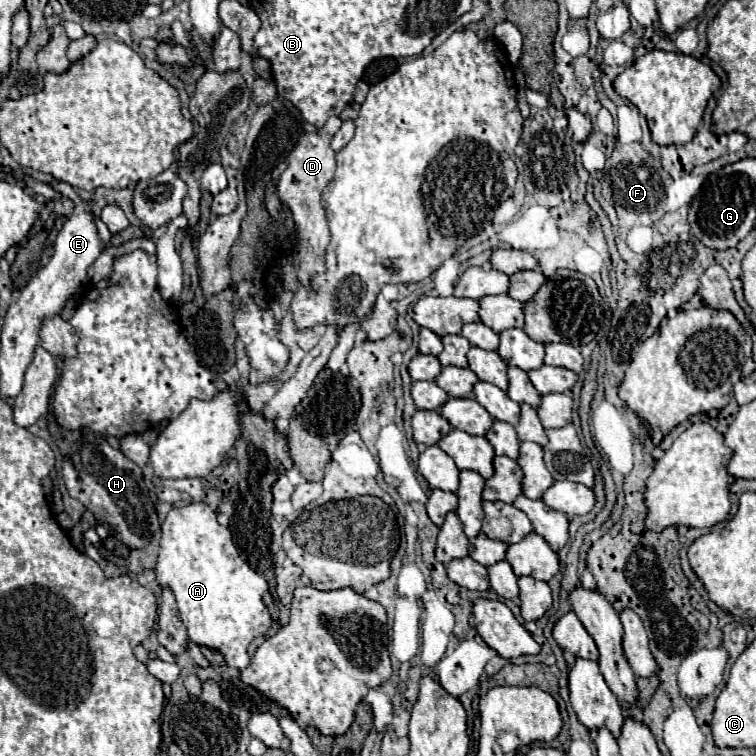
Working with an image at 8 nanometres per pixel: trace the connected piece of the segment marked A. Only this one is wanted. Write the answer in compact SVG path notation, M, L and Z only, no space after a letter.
M190 503L184 507L172 507L162 523L162 539L160 539L160 553L156 561L156 581L162 589L170 589L176 597L180 619L188 629L190 641L196 645L206 645L216 649L224 655L228 667L244 669L248 665L248 645L254 637L264 635L270 625L270 613L266 611L262 597L268 589L268 583L248 567L244 559L240 559L232 535L228 527L222 527L216 521L216 511L206 503Z

